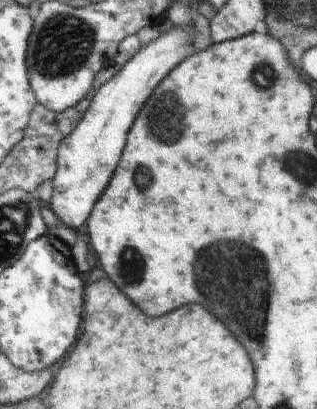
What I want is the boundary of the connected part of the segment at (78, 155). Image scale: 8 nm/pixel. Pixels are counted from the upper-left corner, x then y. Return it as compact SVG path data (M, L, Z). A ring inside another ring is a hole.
M173 25L157 39L139 47L123 67L96 90L88 109L71 134L60 140L52 197L46 204L59 222L73 230L86 223L118 167L127 135L139 111L169 72L193 54L195 35L191 25Z

